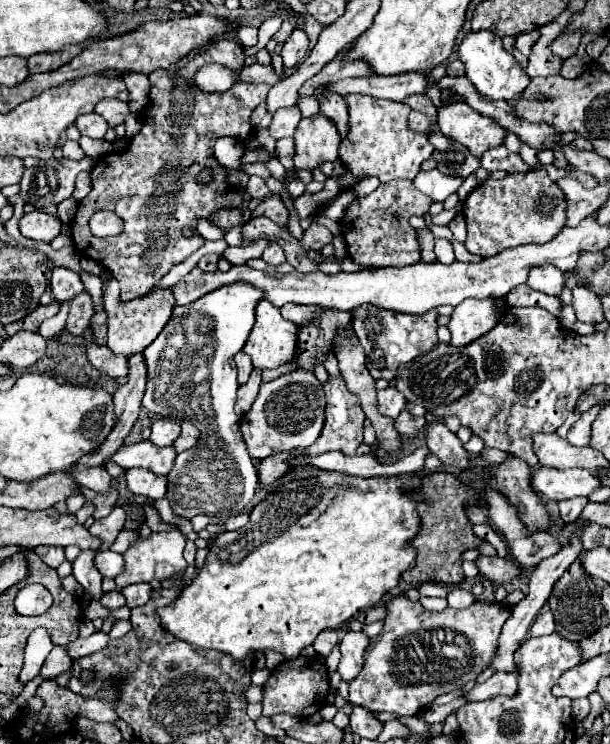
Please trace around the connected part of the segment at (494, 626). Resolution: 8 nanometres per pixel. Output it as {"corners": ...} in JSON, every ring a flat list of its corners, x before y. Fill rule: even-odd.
{"corners":[[406,594,388,602,386,612,390,612,390,630,370,638,362,672,350,682,350,702,396,716,414,716,436,696,476,680,492,664,500,630,510,616,506,604,486,604,482,600,474,600,464,610,430,612,420,602,408,600]]}

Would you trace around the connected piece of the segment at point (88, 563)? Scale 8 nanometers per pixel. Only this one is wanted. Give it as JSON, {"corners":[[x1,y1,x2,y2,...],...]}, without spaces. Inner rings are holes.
{"corners":[[82,550,78,554,78,558,72,562,72,566,74,566,72,576,82,584,82,588,86,592,92,592,94,600,100,600,102,598,102,588,100,588,102,576,100,576,100,572,94,566,96,552,98,550]]}

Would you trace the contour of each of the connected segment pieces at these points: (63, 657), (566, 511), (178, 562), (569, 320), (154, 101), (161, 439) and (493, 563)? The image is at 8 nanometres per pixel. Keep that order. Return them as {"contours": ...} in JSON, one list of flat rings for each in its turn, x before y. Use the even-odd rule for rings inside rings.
{"contours":[[[54,646,52,652,48,654,48,658,42,664,40,676,44,676,44,678,56,678,58,674,68,672,70,668,72,668,72,660,66,654,66,648,64,646]],[[570,498,570,500,560,502,558,508,560,508,560,518,564,520,564,524,576,522,586,504,588,504,588,498]],[[170,530,170,532,152,532,148,538,138,538,130,548,124,552,124,562,126,570,120,578,116,578,118,588,124,588,128,584,138,584,138,582,152,582,152,580,166,580,168,576,186,570,186,560,182,558,182,550,186,546,186,536,180,530]],[[564,304,564,306,560,308,560,316,558,316,558,320,560,320,560,324,562,324,564,328,572,330,572,326,574,326,574,322,576,322,576,316,574,316,574,310,572,310,570,304]],[[224,38,212,42,206,52,192,52,192,56,180,60,178,66,156,70,150,76,150,104,140,114,140,132,130,140,126,152,112,152,96,162,92,172,92,190,78,202,76,216,70,224,78,252,106,266,120,282,120,302,130,302,150,294,172,266,204,244,200,234,192,238,182,236,182,228,186,224,196,226,198,220,210,220,214,212,232,208,230,204,216,204,214,200,220,192,228,192,230,184,214,158,212,146,220,136,244,142,252,132,250,114,266,100,270,88,264,84,236,82,226,92,204,94,194,86,192,76,206,62,218,62,240,72,244,66,242,46],[204,168,214,170,214,182,208,186,200,186,196,182,198,172],[98,210,116,212,124,220,122,234,114,238,92,236,88,220]],[[158,420,152,424,152,444,170,446,180,436,180,424,174,420]],[[482,556,476,560,476,566,478,566,480,574,494,584,510,582,514,578,520,578,520,574,522,574,522,568,512,558,498,558,498,556,486,558,486,556]]]}

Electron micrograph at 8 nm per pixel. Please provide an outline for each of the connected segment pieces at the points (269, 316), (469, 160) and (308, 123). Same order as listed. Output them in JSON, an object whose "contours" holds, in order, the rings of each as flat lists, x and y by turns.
{"contours":[[[264,300,256,306,256,326,252,328,252,334,248,336,244,352,250,356,254,368,258,370,278,368,296,358,296,338,298,338,298,326,284,320,280,310,272,306,268,300]],[[440,130,430,134,430,142,434,146,434,160,444,174,460,174,462,178,470,176,480,168,480,158,472,156,462,144,452,138,444,138]],[[324,114,302,118,294,134,294,142,298,146,294,154,296,168,312,170,326,160,336,160,340,140,338,126]]]}

